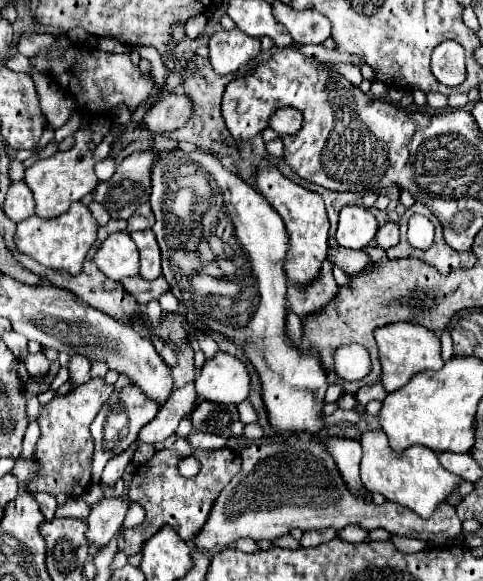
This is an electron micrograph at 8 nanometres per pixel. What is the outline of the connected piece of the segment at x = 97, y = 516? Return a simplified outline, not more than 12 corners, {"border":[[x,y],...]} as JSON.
{"border":[[129,500],[91,506],[85,538],[101,550],[121,528]]}

